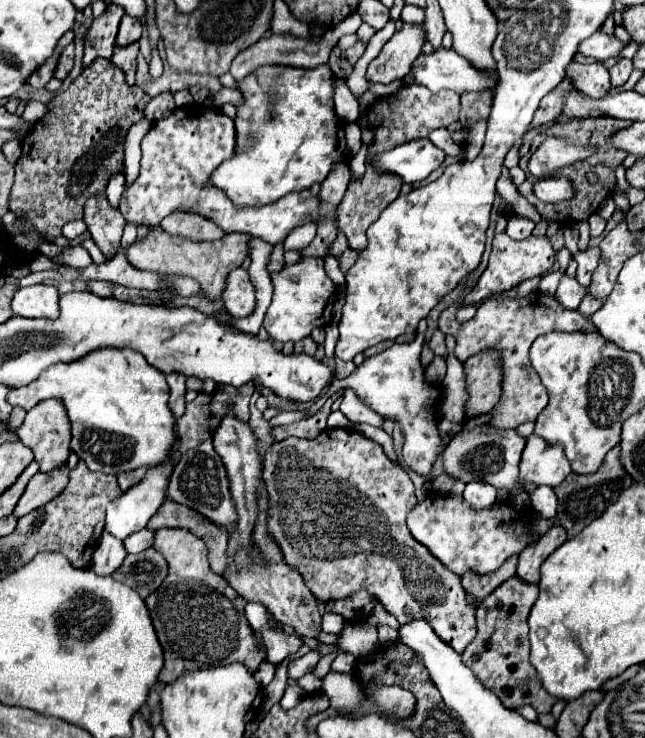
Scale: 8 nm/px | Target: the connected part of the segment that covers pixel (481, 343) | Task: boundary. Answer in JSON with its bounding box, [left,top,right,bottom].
[438,291,592,429]

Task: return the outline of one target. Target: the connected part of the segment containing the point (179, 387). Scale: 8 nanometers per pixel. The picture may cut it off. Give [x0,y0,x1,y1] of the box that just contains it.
[166,371,186,417]

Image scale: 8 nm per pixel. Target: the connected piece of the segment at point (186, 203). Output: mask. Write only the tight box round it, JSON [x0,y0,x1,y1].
[120,105,320,245]

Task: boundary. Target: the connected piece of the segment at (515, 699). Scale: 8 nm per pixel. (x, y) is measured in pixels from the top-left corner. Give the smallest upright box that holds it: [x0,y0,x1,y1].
[462,577,554,713]

